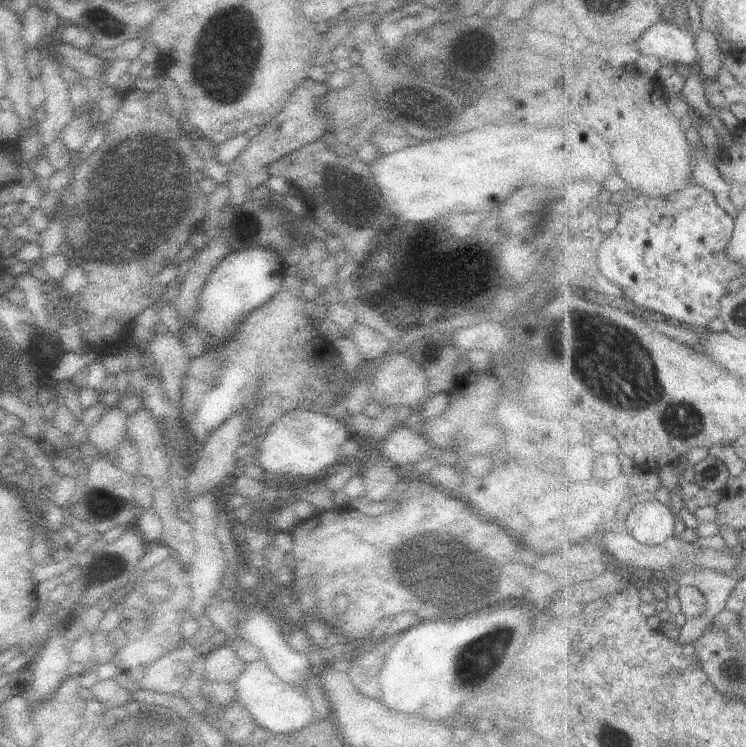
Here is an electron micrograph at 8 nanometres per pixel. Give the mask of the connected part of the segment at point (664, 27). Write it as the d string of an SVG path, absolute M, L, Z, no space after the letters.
M660 21L636 40L644 55L652 54L663 63L674 65L683 72L699 68L701 54L696 46L697 34L682 24Z

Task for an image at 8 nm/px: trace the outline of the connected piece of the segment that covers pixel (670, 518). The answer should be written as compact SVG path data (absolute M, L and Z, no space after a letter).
M640 498L630 504L630 508L625 524L640 542L661 545L676 534L676 514L670 505L657 499Z

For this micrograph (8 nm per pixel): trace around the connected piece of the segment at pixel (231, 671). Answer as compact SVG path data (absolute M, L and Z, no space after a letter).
M230 645L208 651L204 665L205 680L233 684L234 680L240 676L240 672L246 668L247 663L236 656L236 652L230 648Z

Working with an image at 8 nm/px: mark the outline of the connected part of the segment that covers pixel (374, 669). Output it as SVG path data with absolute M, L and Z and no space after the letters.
M396 632L392 634L388 640L384 640L382 644L378 644L376 648L372 648L370 652L358 656L350 670L348 670L347 675L350 676L352 684L366 696L372 696L372 698L380 698L380 686L379 684L379 672L380 668L384 664L384 658L390 648L396 644L396 640L400 640L402 632Z

